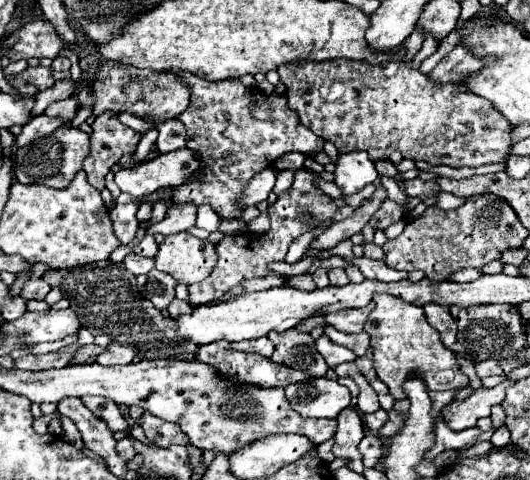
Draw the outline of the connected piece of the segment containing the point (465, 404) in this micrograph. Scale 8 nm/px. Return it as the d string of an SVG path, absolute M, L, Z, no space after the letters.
M505 378L501 384L493 386L493 388L479 388L473 390L471 396L467 400L455 400L451 404L447 404L441 410L441 416L445 418L445 422L453 428L453 430L465 430L465 428L473 428L475 422L483 416L491 414L491 408L495 404L501 404L505 398L505 390L513 386L513 380Z

